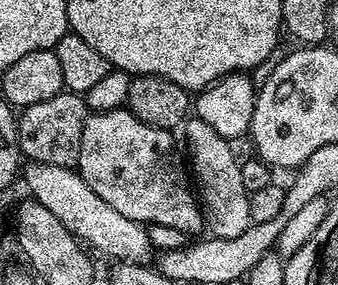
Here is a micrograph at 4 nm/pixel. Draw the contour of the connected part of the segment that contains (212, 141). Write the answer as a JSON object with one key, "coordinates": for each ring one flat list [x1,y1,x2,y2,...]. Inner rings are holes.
{"coordinates":[[192,116,186,122,186,129,187,141,191,144,191,157,195,160,195,173,199,176,200,187,203,188,201,208,206,228,212,237,220,237,226,241,237,239,252,223,247,210,247,197,241,192,236,178,226,173,227,165,223,162,230,159,232,146,197,116]]}

